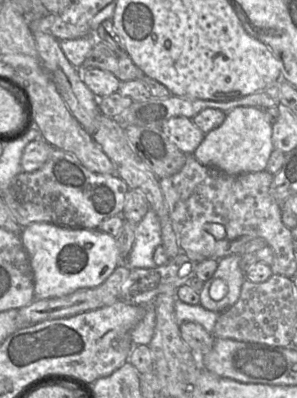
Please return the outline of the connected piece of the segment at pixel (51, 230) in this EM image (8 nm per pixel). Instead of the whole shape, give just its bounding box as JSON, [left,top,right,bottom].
[20,222,121,299]

